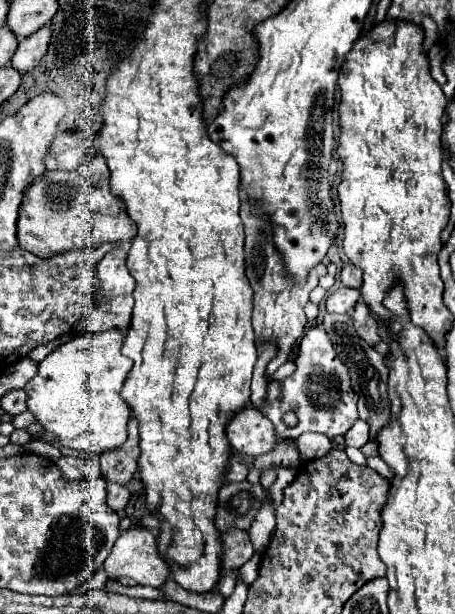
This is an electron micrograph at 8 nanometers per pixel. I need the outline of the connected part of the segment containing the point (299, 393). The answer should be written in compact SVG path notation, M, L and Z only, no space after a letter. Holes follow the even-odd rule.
M313 325L303 333L303 339L299 343L299 355L295 359L295 373L289 375L283 381L269 379L267 381L267 395L265 395L265 409L259 409L277 429L277 439L297 439L301 433L313 431L313 433L323 433L325 437L333 439L337 435L345 435L353 423L359 419L357 415L357 395L351 389L351 379L349 379L349 369L337 355L329 335L321 325ZM313 395L323 395L327 405L317 407L313 405ZM293 411L299 417L299 425L289 429L283 425L281 415Z

